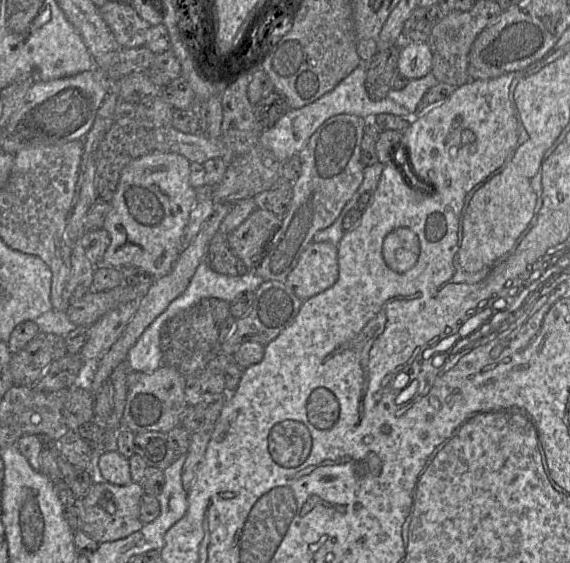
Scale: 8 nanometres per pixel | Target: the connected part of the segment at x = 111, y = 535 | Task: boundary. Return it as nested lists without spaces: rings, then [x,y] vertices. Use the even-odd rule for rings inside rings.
[[[97,480],[88,495],[78,500],[82,509],[81,530],[98,543],[124,539],[143,527],[139,519],[140,499],[144,494],[141,484],[131,482],[124,486]]]

